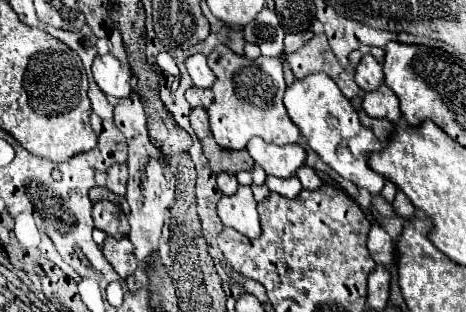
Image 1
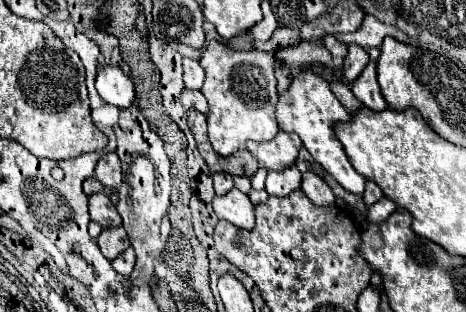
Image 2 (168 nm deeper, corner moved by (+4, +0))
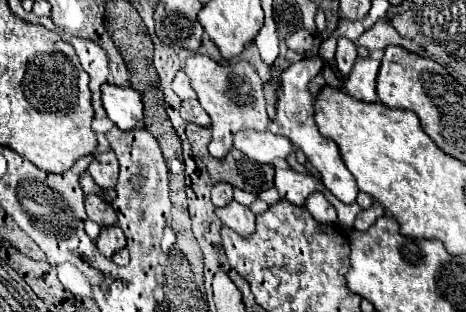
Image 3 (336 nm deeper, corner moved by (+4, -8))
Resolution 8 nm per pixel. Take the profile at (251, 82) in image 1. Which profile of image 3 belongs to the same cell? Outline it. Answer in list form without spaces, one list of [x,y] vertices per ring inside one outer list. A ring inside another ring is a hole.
[[[194,54],[184,60],[186,76],[190,78],[192,88],[198,94],[198,102],[212,118],[212,142],[208,146],[208,152],[216,158],[222,158],[232,148],[232,136],[246,128],[266,130],[268,128],[268,116],[266,116],[266,102],[262,94],[262,80],[256,74],[256,68],[248,62],[236,62],[236,64],[218,64],[210,56]]]

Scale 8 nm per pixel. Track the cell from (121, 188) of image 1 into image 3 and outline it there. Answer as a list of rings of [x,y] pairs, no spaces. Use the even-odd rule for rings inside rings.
[[[96,152],[90,166],[90,176],[100,188],[114,188],[118,180],[118,160],[114,152]]]

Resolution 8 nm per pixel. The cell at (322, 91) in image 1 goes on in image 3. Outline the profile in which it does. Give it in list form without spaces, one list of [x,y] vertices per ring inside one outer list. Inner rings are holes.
[[[318,56],[314,58],[304,58],[296,64],[292,64],[288,70],[284,70],[280,74],[282,78],[282,94],[278,98],[278,108],[276,108],[276,118],[270,124],[270,130],[274,134],[282,134],[286,138],[290,138],[292,144],[300,146],[302,152],[306,154],[306,158],[310,160],[310,164],[320,172],[322,184],[344,204],[350,204],[356,200],[358,196],[358,186],[354,184],[352,174],[348,172],[348,168],[344,166],[340,152],[334,144],[334,140],[328,140],[326,136],[322,136],[316,128],[314,122],[314,98],[312,94],[308,94],[308,82],[320,72],[322,68],[322,60]]]

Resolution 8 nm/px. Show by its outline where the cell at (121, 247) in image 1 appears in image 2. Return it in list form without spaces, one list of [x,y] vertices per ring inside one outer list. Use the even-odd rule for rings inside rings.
[[[120,226],[120,228],[104,228],[104,230],[100,232],[100,236],[98,236],[96,242],[98,242],[102,254],[104,254],[110,262],[116,260],[116,258],[130,246],[128,236],[126,236],[126,232],[124,232],[122,226]]]

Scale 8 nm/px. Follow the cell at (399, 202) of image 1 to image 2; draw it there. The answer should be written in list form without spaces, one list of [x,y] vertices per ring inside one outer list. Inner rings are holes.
[[[382,198],[368,208],[366,218],[368,218],[368,222],[380,222],[380,220],[386,220],[394,210],[396,210],[396,204],[388,198]]]

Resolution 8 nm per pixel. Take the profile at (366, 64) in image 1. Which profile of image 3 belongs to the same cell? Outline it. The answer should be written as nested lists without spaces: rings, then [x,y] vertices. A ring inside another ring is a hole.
[[[338,38],[334,60],[338,64],[338,70],[344,76],[348,76],[352,66],[354,66],[354,60],[356,60],[356,46],[354,46],[354,42],[350,42],[348,38]]]

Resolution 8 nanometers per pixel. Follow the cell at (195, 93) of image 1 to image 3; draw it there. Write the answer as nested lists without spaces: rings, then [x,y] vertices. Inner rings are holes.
[[[184,100],[182,108],[180,108],[180,114],[186,122],[194,122],[194,124],[204,126],[204,128],[210,126],[210,116],[204,112],[204,108],[200,106],[198,100]]]

